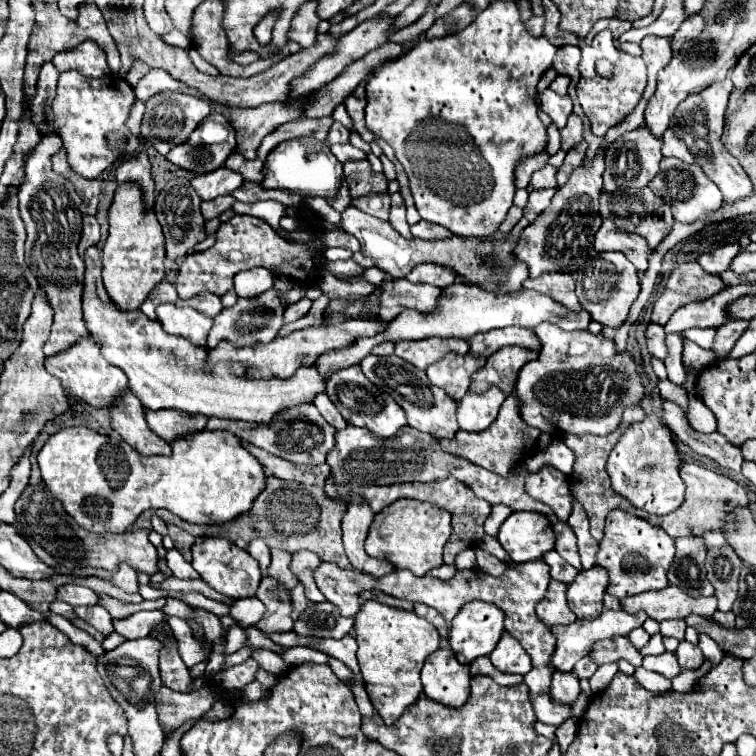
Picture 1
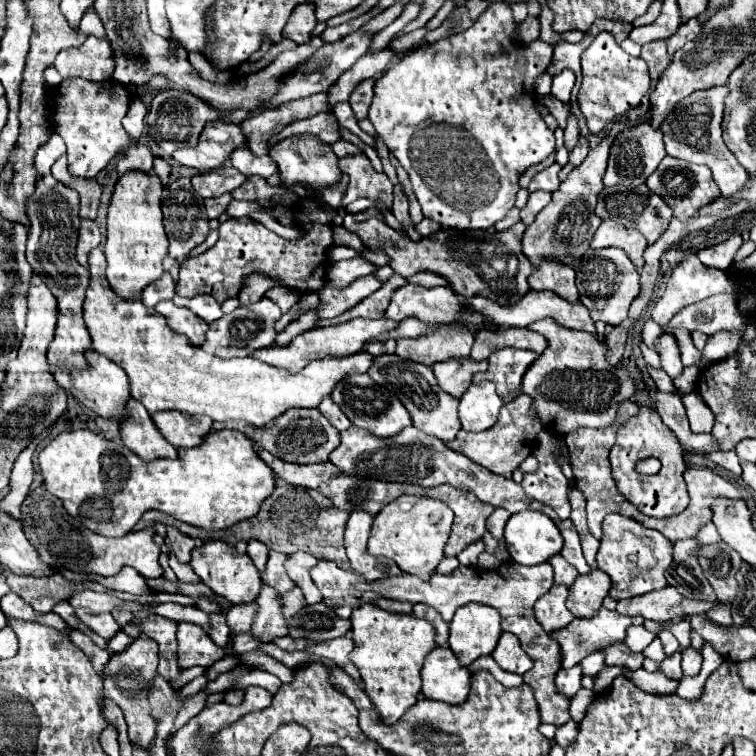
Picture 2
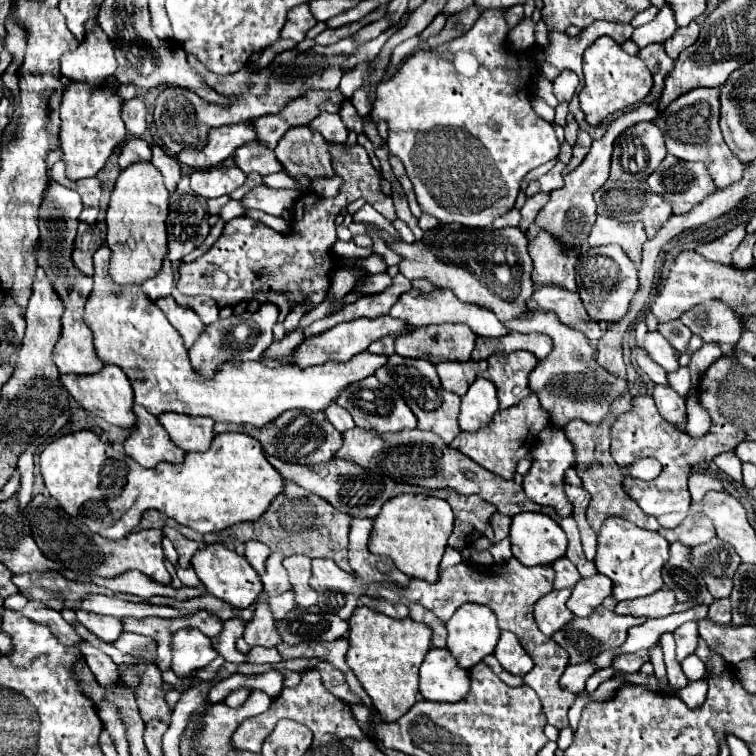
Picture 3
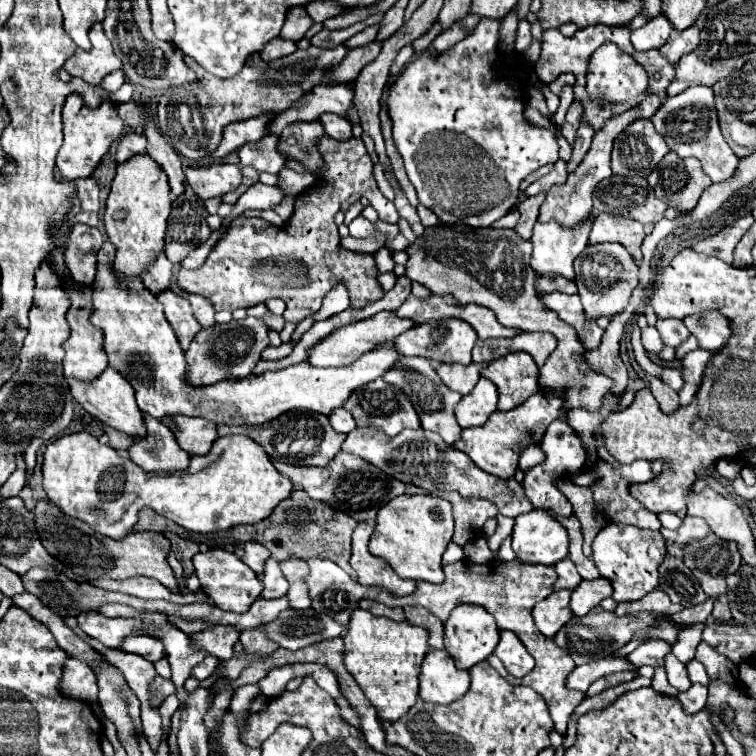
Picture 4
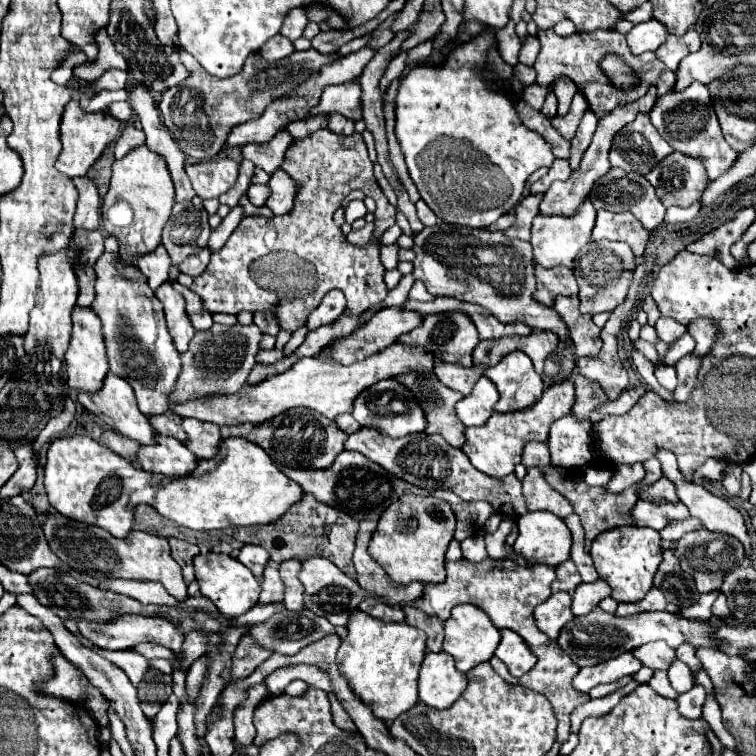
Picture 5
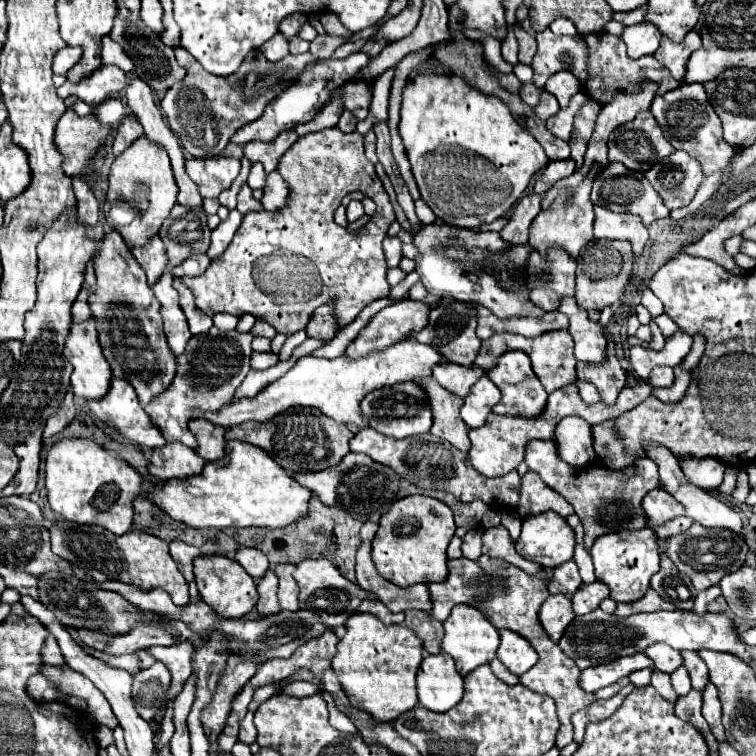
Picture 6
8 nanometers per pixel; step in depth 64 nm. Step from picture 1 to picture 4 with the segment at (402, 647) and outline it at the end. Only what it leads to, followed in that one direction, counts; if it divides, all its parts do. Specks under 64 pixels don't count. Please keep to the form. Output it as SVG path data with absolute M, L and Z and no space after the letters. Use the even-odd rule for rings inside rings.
M356 608L350 616L348 634L344 638L344 666L354 676L358 686L362 688L364 696L376 708L378 718L384 722L394 722L404 716L418 700L418 672L420 664L426 656L428 648L428 632L420 626L412 626L408 622L392 622L388 618L376 618L368 610Z

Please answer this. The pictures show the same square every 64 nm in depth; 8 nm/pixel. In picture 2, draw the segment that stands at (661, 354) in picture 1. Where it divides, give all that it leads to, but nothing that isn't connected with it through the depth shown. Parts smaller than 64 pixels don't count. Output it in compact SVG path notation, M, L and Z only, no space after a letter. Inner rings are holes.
M646 320L646 324L644 324L644 332L642 332L644 342L646 342L650 348L654 348L654 340L656 340L658 336L662 336L662 328L660 328L654 320Z

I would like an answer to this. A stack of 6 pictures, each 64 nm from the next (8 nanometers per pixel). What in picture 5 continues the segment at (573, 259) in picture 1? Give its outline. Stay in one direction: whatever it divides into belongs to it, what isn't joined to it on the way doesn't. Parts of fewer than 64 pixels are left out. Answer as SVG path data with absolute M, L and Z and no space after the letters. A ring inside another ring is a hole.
M648 88L646 96L642 96L640 100L632 102L632 104L626 104L626 106L616 106L612 112L608 112L606 116L602 116L598 120L598 128L594 132L594 138L592 138L592 144L588 146L588 150L584 152L584 158L580 162L580 168L572 172L572 176L566 181L554 181L552 186L546 190L542 202L540 202L540 214L558 214L558 216L570 216L576 212L576 206L584 202L584 198L590 194L594 182L604 176L608 170L610 170L610 160L608 160L608 150L610 150L610 144L612 144L612 136L624 128L624 124L632 122L636 118L636 114L644 112L648 114L652 110L652 104L656 104L656 88Z

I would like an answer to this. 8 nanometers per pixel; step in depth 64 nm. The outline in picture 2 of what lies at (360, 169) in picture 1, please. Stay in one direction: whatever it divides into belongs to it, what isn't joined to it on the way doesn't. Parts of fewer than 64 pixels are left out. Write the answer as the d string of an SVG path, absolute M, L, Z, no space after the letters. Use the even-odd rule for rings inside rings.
M364 152L340 158L338 168L350 178L340 208L348 206L356 198L372 198L374 202L382 202L386 210L392 210L392 184L386 174L380 174L372 168Z

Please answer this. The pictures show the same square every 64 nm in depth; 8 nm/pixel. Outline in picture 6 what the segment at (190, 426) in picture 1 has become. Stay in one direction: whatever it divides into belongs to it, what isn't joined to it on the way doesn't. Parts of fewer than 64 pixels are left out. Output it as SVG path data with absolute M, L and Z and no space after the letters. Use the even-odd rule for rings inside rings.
M194 420L190 424L194 436L198 436L198 448L196 452L208 460L208 462L214 462L214 460L222 460L224 456L224 446L226 446L226 428L224 426L218 426L218 424L212 424L208 420Z

